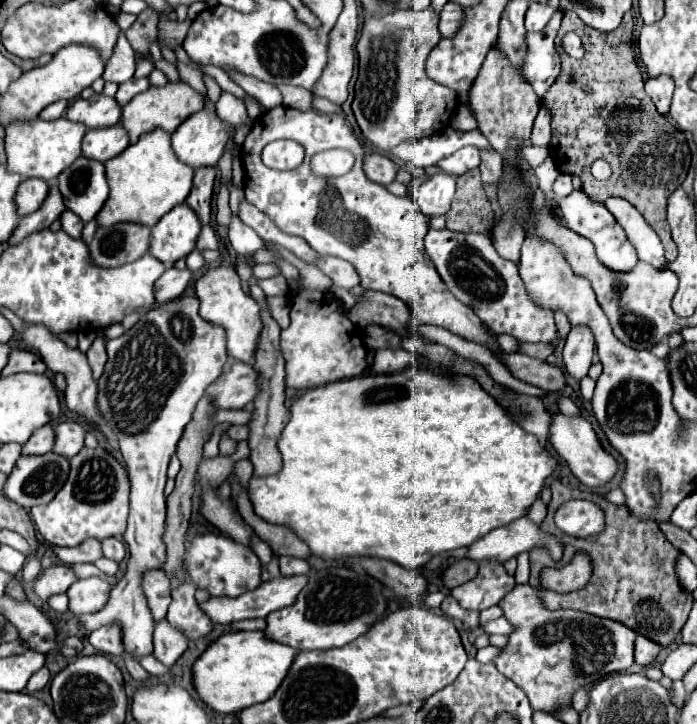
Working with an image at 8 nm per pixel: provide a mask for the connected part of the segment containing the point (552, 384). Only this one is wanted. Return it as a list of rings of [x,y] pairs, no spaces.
[[[514,353],[514,355],[506,355],[504,361],[508,363],[506,367],[510,369],[510,373],[526,383],[532,383],[536,387],[542,387],[544,391],[550,393],[562,393],[566,387],[566,375],[564,369],[560,369],[558,365],[552,365],[548,361],[542,359],[534,359],[522,353]]]

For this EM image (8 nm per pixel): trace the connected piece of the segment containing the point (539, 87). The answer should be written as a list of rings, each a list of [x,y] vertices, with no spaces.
[[[556,11],[552,21],[548,21],[546,29],[540,33],[526,33],[526,63],[522,63],[524,71],[530,67],[530,75],[524,75],[528,83],[534,87],[538,97],[544,97],[548,87],[554,83],[554,79],[560,73],[560,57],[554,45],[556,33],[560,29],[562,13]]]

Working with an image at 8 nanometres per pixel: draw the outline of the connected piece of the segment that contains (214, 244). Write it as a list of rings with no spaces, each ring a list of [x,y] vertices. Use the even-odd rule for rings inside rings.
[[[210,225],[202,227],[196,249],[218,249],[218,237],[216,237],[216,233],[214,233],[214,229]]]

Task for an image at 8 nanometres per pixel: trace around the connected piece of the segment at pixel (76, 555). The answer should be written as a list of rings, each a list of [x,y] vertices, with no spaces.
[[[88,537],[88,541],[82,541],[80,545],[72,547],[72,549],[64,549],[64,547],[54,547],[54,553],[58,555],[58,559],[62,563],[94,563],[96,559],[102,557],[102,547],[100,541],[94,537]]]

